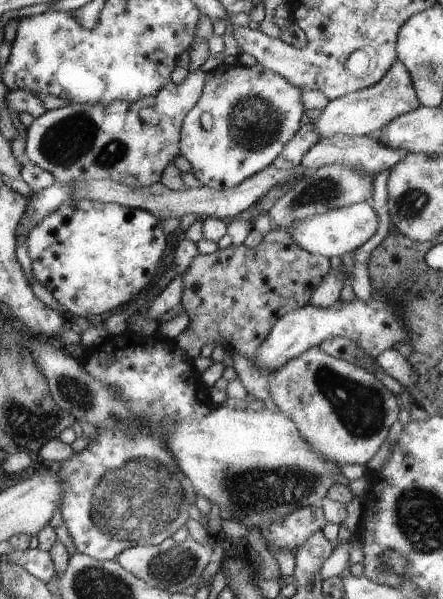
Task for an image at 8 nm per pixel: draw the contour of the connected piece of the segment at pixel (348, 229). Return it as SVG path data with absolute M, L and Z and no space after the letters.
M355 202L353 205L344 205L325 213L294 220L288 234L295 240L295 244L299 244L303 250L311 254L327 258L342 257L346 252L361 248L367 240L375 236L379 220L376 213L371 202Z

